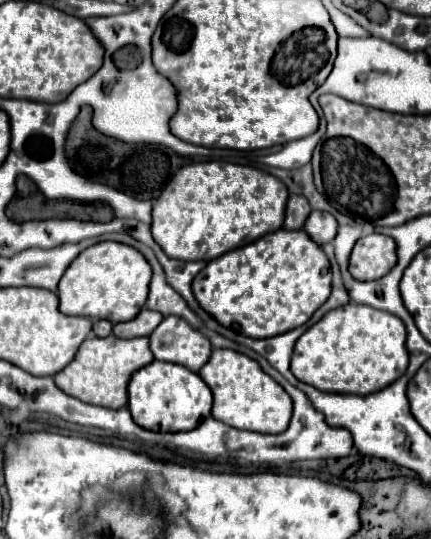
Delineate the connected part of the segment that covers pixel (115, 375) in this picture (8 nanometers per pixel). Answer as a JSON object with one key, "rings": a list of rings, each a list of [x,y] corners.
{"rings":[[[89,337],[81,343],[75,359],[55,375],[55,383],[67,393],[77,397],[79,401],[87,401],[91,405],[101,405],[109,409],[119,409],[127,405],[127,383],[131,375],[149,365],[153,361],[153,353],[149,349],[147,337],[135,339],[117,339],[109,337]]]}

